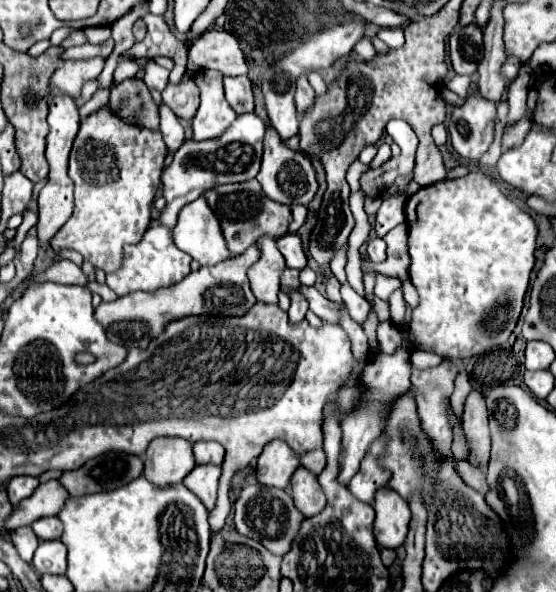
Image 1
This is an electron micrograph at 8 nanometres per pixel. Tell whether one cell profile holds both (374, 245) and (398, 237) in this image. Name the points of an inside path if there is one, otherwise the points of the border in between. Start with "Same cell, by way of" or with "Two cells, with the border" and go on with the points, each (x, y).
Two cells, with the border (367, 258), (370, 259), (370, 262), (373, 262), (374, 264), (379, 264), (386, 261), (387, 243), (385, 242), (385, 240), (383, 240), (383, 238)

